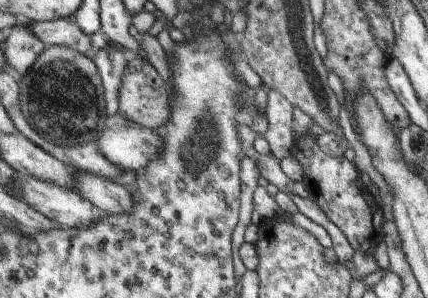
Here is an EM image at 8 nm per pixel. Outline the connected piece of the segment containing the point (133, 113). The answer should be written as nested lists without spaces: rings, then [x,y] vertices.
[[[131,55],[124,71],[122,71],[120,80],[119,118],[127,123],[138,124],[151,130],[160,130],[170,115],[169,98],[167,87],[154,67],[147,60]]]

